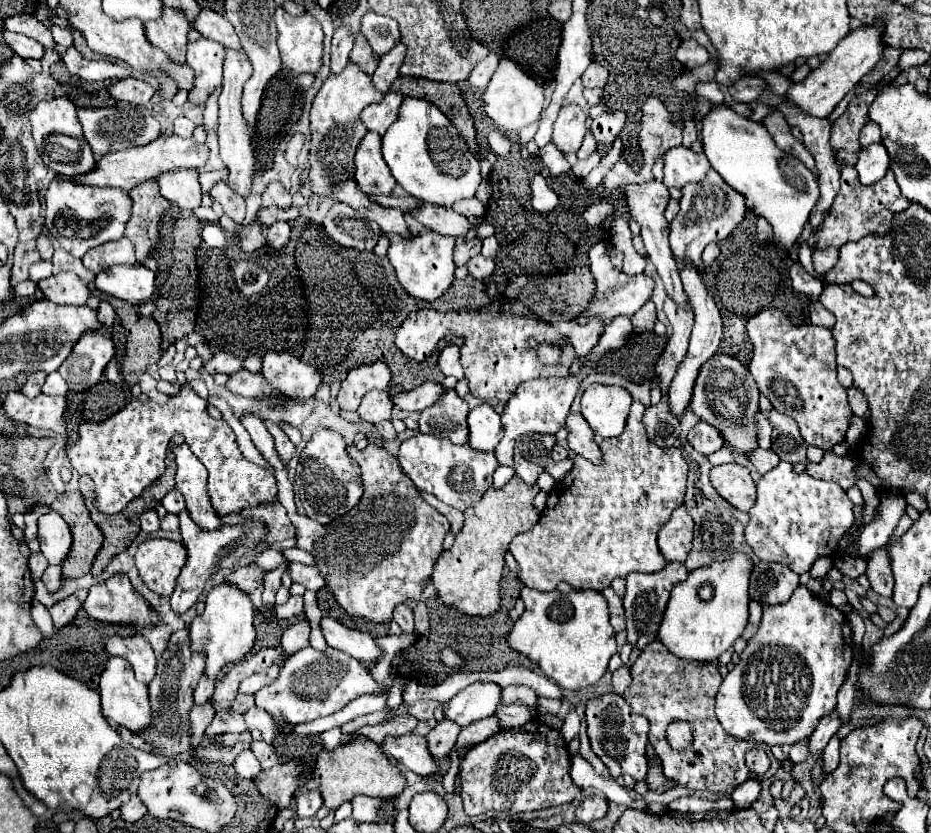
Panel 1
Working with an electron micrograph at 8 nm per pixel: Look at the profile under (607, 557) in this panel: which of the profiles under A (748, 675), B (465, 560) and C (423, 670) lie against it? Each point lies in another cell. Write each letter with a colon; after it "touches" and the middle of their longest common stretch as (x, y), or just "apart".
A: apart
B: touches (525, 530)
C: touches (519, 580)

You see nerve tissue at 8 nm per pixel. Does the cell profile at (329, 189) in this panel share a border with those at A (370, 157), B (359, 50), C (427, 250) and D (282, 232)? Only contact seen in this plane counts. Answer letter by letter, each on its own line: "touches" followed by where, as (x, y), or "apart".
A: touches (354, 167)
B: touches (360, 68)
C: touches (398, 234)
D: apart

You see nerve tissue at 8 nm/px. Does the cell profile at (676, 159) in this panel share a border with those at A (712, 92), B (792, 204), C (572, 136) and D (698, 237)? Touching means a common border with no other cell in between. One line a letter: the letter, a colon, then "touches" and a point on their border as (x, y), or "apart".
A: apart
B: touches (708, 159)
C: apart
D: touches (697, 182)

